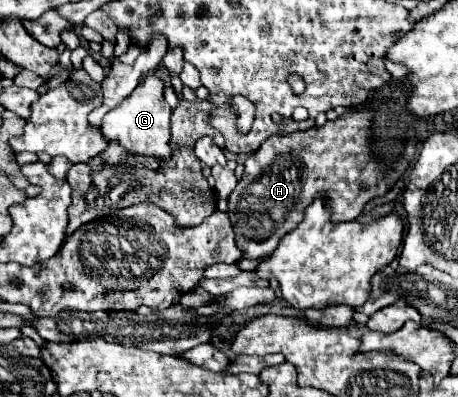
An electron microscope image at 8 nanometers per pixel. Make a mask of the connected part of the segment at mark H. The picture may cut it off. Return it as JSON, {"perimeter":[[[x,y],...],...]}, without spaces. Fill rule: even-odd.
{"perimeter":[[[355,112],[339,116],[333,122],[325,122],[321,128],[271,136],[265,140],[245,162],[245,174],[251,174],[249,194],[233,190],[227,200],[227,214],[235,228],[235,242],[243,252],[243,258],[261,260],[271,256],[281,238],[301,222],[303,210],[317,196],[325,198],[325,206],[331,210],[331,222],[355,220],[371,198],[383,196],[389,186],[401,178],[415,156],[413,144],[417,138],[409,132],[407,148],[399,162],[389,174],[383,174],[385,168],[373,156],[369,136],[371,112]]]}

